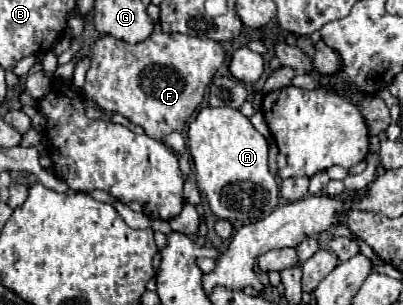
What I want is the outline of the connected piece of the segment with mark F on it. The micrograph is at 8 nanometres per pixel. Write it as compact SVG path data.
M154 30L152 36L140 44L126 44L124 40L102 36L92 48L92 66L86 72L84 94L94 100L106 112L120 112L130 118L134 124L144 126L146 134L162 140L170 132L182 132L186 120L196 112L198 104L204 98L204 90L210 84L214 72L222 66L226 52L222 44L214 40L202 40L188 34L166 34L162 30Z

